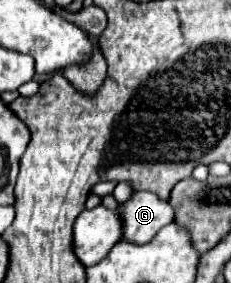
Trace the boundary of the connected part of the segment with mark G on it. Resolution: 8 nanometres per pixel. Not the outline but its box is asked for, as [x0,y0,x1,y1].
[120,192,174,244]

